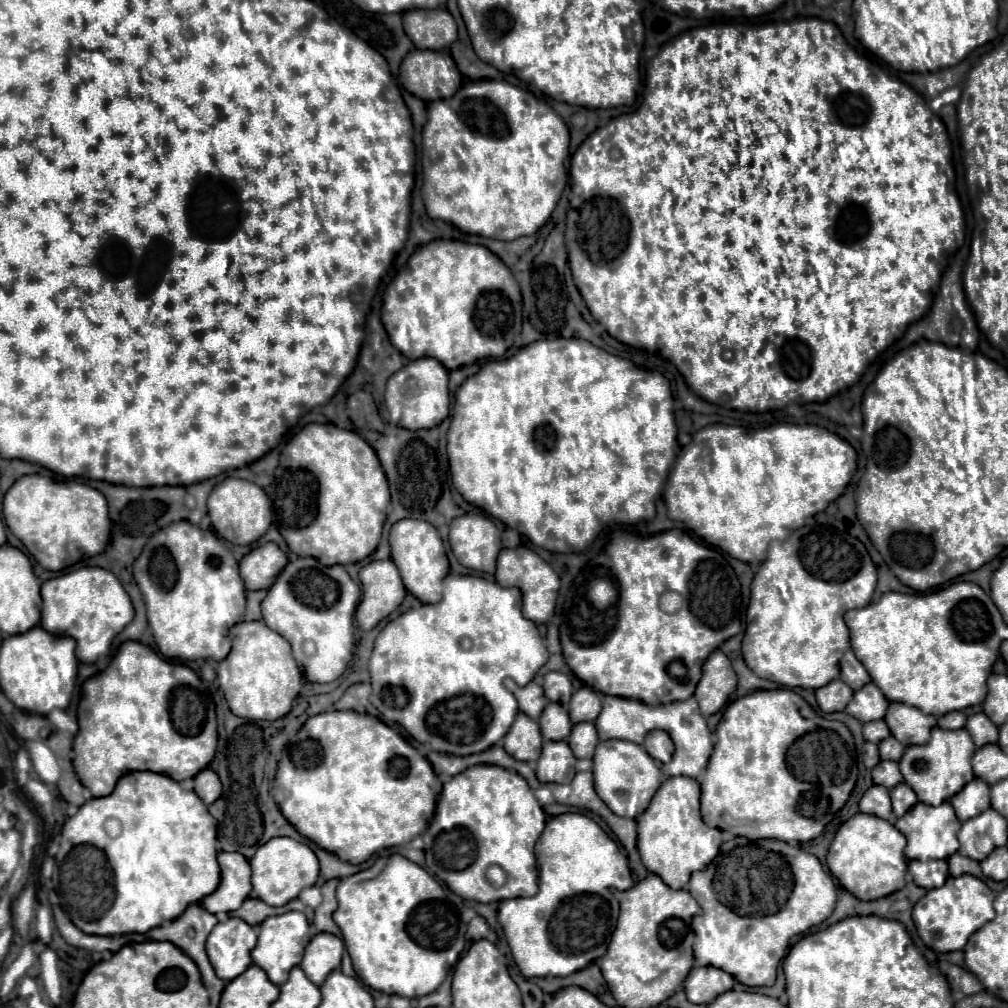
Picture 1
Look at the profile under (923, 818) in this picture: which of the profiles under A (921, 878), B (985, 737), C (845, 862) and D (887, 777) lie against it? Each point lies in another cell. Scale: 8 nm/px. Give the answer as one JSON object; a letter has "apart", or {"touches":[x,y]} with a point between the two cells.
{"A":{"touches":[927,859]},"B":"apart","C":{"touches":[904,837]},"D":"apart"}

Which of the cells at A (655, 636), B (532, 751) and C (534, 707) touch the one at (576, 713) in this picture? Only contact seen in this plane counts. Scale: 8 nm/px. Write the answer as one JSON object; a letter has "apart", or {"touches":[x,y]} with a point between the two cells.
{"A":{"touches":[593,689]},"B":"apart","C":"apart"}

